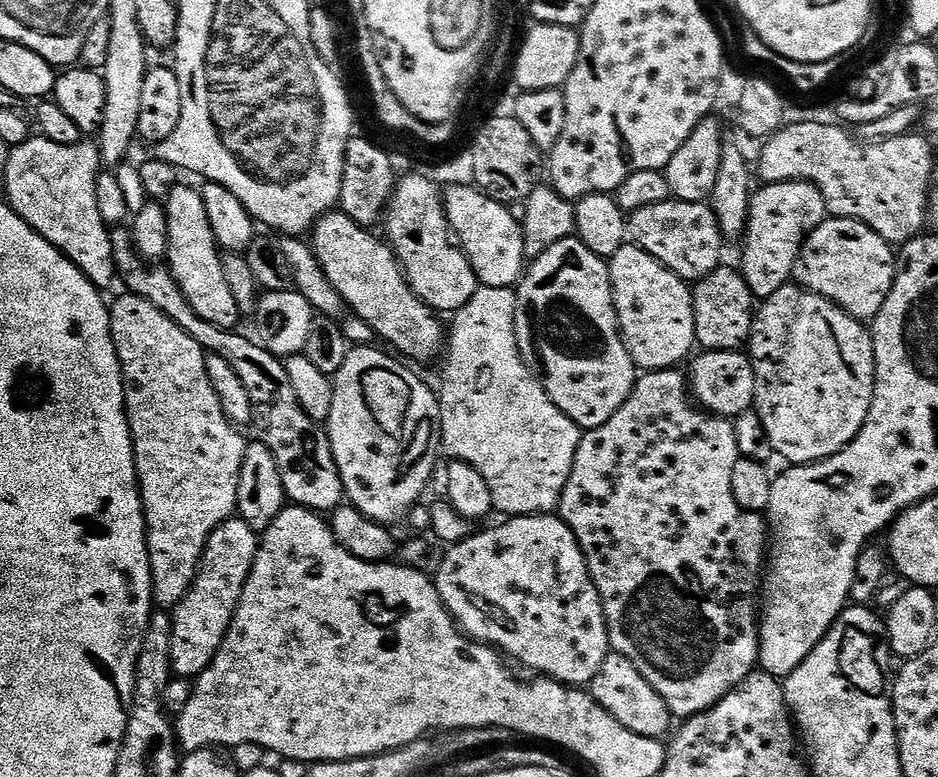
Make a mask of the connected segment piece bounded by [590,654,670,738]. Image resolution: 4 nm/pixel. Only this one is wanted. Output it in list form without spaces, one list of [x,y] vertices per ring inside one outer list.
[[[609,655],[604,663],[603,671],[590,685],[590,695],[607,710],[612,717],[626,730],[630,730],[639,736],[654,736],[664,738],[668,732],[668,711],[667,701],[659,691],[656,692],[651,684],[636,670],[624,656]]]

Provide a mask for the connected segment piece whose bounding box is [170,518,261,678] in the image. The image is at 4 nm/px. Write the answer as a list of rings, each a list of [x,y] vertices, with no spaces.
[[[233,518],[227,520],[214,534],[210,534],[208,545],[204,548],[204,558],[196,573],[196,580],[190,591],[184,595],[183,600],[176,605],[170,631],[172,634],[172,667],[171,671],[180,676],[199,677],[201,672],[214,662],[220,647],[227,637],[232,626],[232,619],[240,606],[240,599],[244,594],[244,587],[252,578],[252,567],[256,562],[256,555],[260,552],[261,537],[257,529],[247,520]]]

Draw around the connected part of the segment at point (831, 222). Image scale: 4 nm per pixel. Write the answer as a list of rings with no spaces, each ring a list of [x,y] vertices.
[[[825,218],[804,241],[798,261],[798,280],[803,287],[835,301],[861,322],[871,321],[880,313],[894,286],[897,271],[898,252],[888,243],[887,238],[877,234],[869,224],[864,224],[861,220],[843,218]]]

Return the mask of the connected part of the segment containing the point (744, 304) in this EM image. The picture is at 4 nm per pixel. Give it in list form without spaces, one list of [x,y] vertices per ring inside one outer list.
[[[727,266],[713,270],[695,285],[693,293],[696,311],[698,344],[704,350],[736,350],[749,343],[754,331],[754,297],[752,287],[743,275]]]

